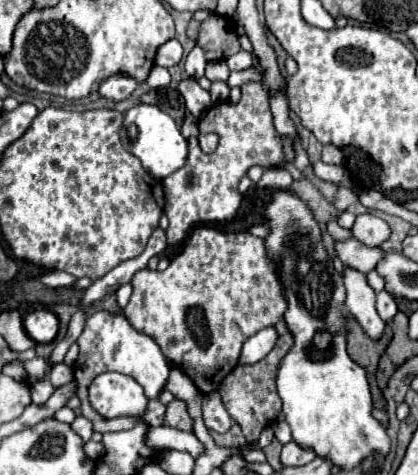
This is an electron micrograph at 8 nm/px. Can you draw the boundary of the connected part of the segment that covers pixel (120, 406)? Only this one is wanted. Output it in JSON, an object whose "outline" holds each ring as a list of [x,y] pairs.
{"outline":[[[107,371],[93,379],[89,387],[89,401],[103,417],[141,415],[149,399],[143,388],[129,375]]]}

